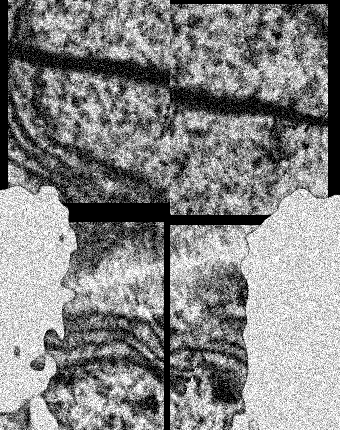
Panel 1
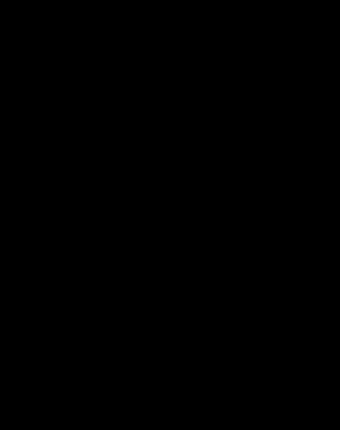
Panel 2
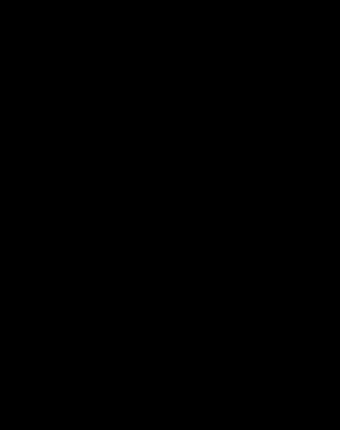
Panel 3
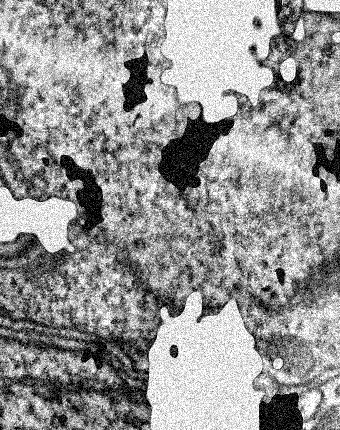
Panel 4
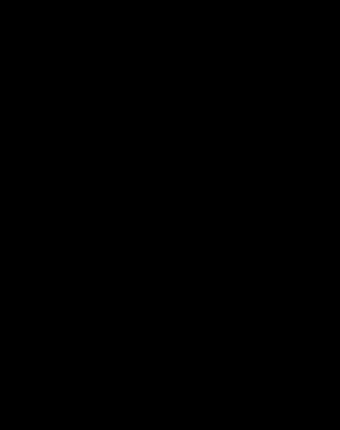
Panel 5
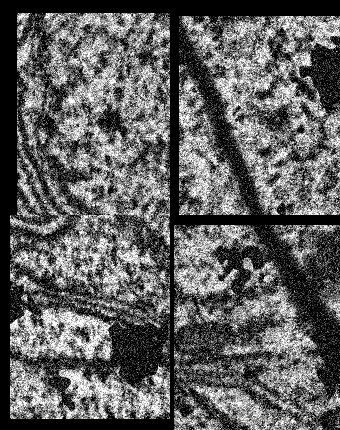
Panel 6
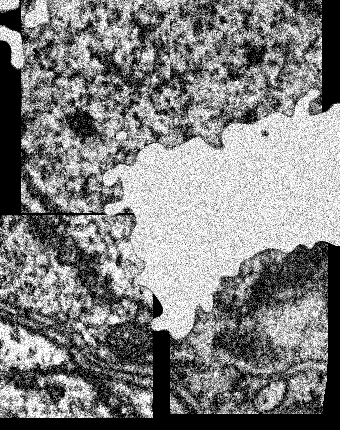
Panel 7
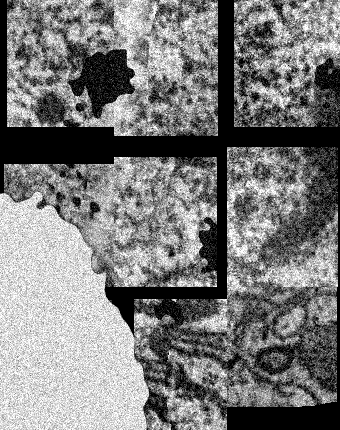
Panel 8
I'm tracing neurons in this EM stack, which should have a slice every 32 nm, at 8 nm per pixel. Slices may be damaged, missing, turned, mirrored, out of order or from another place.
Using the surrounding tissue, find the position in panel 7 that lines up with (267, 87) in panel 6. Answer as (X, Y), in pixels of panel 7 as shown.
(238, 91)

